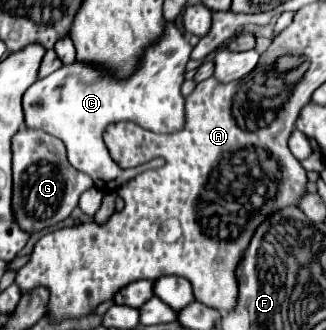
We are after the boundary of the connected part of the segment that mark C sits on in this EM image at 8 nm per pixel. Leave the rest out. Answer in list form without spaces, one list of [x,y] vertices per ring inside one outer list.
[[[168,21],[158,41],[154,41],[154,45],[146,47],[146,51],[142,53],[138,69],[124,79],[114,77],[114,73],[102,69],[96,63],[84,63],[76,59],[74,63],[62,65],[52,75],[38,79],[24,93],[22,107],[24,107],[26,127],[42,129],[62,139],[68,149],[70,165],[90,175],[96,189],[100,189],[102,193],[120,189],[122,183],[128,183],[130,179],[134,179],[134,175],[162,167],[164,159],[156,157],[134,169],[120,169],[116,161],[110,157],[108,147],[102,139],[106,127],[118,121],[132,121],[152,133],[166,135],[166,133],[182,131],[186,123],[184,121],[186,113],[184,113],[184,95],[180,93],[180,87],[184,83],[184,71],[186,71],[184,67],[190,59],[190,53],[192,53],[192,45],[188,37],[174,23]]]

